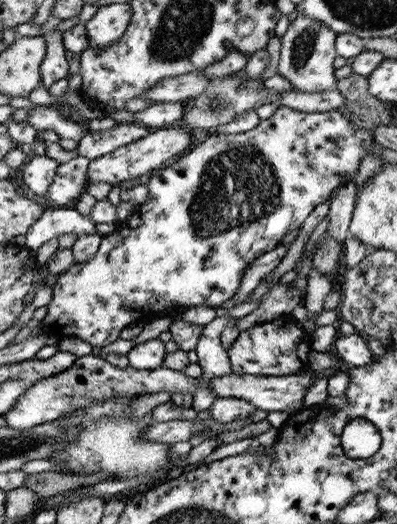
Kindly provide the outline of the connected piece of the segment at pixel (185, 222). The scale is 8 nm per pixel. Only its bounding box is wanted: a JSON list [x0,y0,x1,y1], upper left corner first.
[40,106,373,350]

